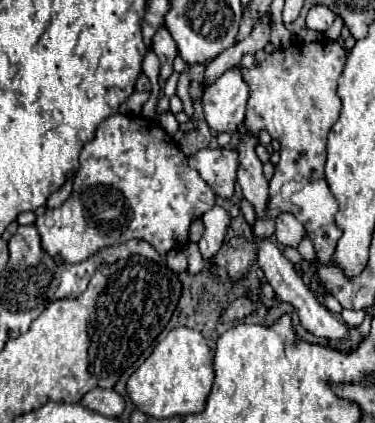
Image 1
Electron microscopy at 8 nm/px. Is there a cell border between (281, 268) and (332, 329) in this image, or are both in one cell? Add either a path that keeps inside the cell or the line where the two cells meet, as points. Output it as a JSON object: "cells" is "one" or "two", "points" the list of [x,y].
{"cells":"one","points":[[310,299]]}

